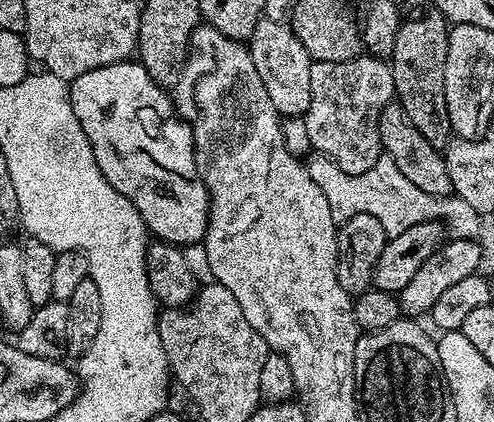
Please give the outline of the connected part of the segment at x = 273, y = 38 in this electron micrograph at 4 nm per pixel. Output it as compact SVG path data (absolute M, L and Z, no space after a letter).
M269 16L258 19L253 32L248 39L248 47L252 54L252 62L259 71L260 80L268 98L272 101L278 114L284 118L305 115L311 105L311 66L310 55L300 44L291 30L289 23L278 21Z

